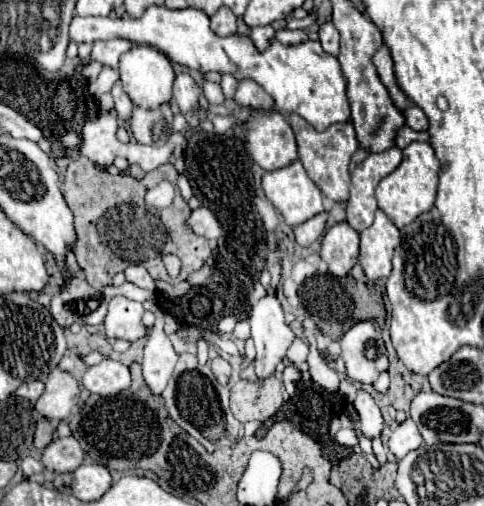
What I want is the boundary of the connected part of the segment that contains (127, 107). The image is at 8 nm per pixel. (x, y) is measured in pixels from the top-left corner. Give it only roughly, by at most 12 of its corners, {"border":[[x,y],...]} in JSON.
{"border":[[120,80],[112,88],[118,116],[128,120],[134,104]]}

